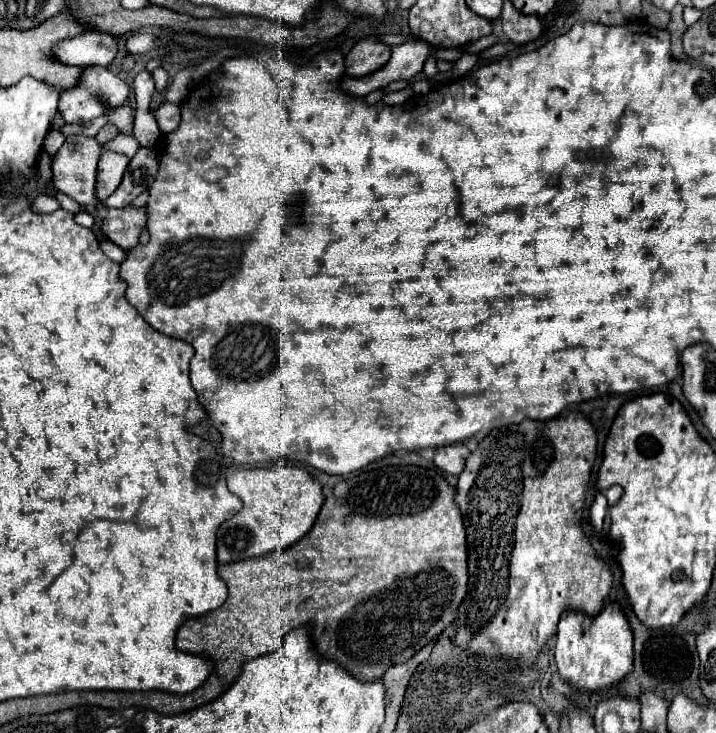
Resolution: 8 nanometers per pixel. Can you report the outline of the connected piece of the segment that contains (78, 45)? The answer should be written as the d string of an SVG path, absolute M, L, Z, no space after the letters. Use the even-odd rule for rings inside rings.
M89 31L73 39L55 43L51 55L67 65L101 65L109 67L117 55L117 43L103 31Z

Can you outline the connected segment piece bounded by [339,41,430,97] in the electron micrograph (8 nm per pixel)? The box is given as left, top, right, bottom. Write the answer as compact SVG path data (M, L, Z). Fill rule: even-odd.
M407 41L407 43L391 47L391 59L379 71L375 71L367 77L361 77L361 79L343 77L339 85L349 95L365 97L371 91L387 87L391 81L411 79L413 75L422 72L429 55L430 46L424 41Z

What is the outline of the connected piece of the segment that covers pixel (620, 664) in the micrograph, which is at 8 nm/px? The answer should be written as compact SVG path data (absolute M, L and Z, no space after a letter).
M605 605L597 617L587 617L585 613L577 613L577 611L563 613L557 627L555 661L561 681L575 687L581 693L599 693L611 687L611 683L621 683L633 671L633 635L625 615L619 611L617 605Z

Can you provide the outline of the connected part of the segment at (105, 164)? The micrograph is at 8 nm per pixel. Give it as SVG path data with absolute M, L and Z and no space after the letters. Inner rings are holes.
M113 151L101 153L99 165L97 165L97 197L99 197L99 201L105 201L119 187L127 165L129 165L129 159L125 155L119 155Z

